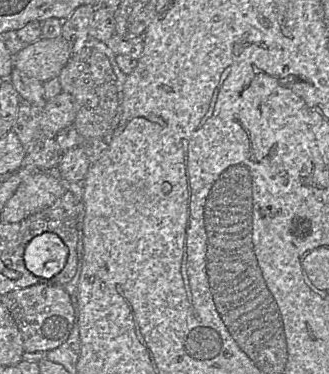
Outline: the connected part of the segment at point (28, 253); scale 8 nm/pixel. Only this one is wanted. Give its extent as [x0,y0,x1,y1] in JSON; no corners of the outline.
[23,232,68,279]

